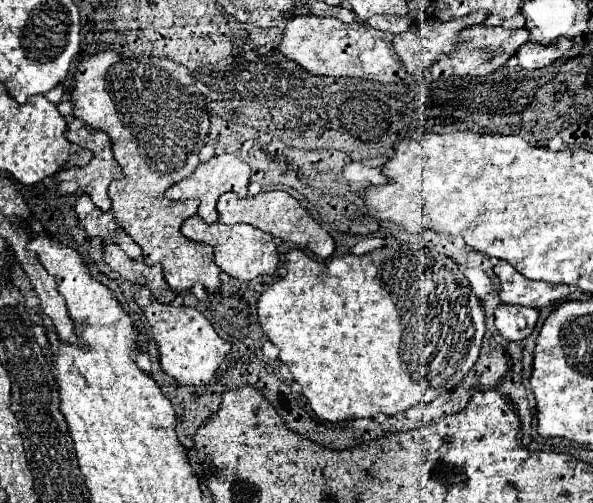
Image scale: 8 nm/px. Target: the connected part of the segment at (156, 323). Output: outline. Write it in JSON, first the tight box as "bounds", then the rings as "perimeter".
{"bounds":[134,286,230,386],"perimeter":[[[142,286],[136,292],[134,300],[142,308],[150,324],[152,338],[158,346],[162,370],[168,376],[172,376],[178,384],[190,384],[190,386],[210,384],[218,366],[230,354],[230,342],[222,340],[212,328],[212,324],[206,320],[206,316],[200,314],[196,308],[188,308],[188,306],[176,308],[176,306],[160,304],[146,286]]]}

